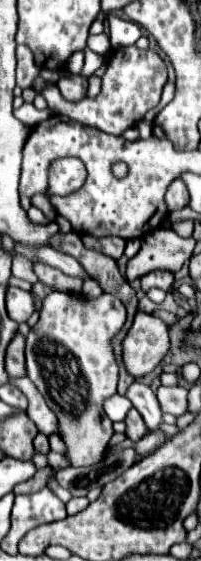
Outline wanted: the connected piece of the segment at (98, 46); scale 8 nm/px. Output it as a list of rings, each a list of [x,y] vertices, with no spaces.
[[[105,33],[98,35],[90,34],[86,45],[89,49],[100,55],[104,55],[111,47],[110,39]]]

